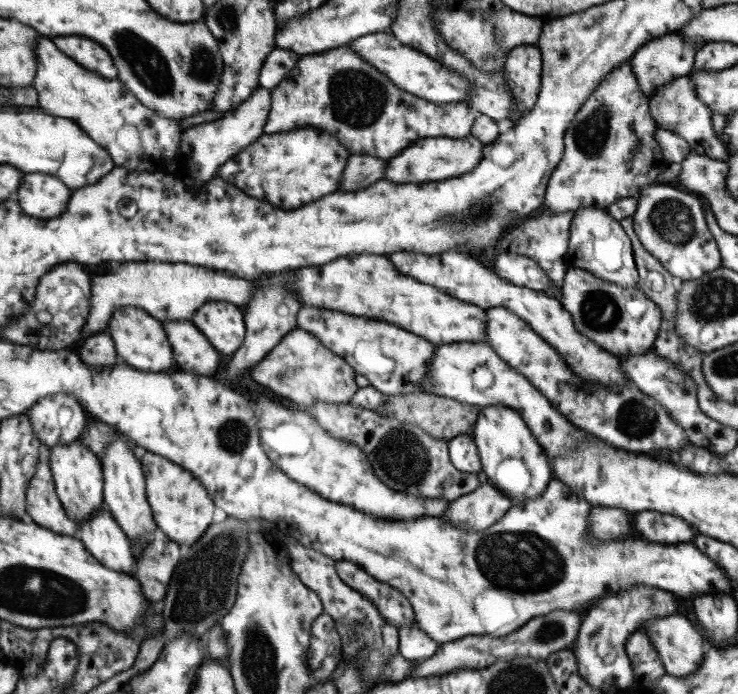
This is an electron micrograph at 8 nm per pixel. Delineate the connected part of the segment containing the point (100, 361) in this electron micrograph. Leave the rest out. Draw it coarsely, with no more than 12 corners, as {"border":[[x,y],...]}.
{"border":[[101,332],[81,345],[81,362],[89,368],[115,364],[111,337]]}

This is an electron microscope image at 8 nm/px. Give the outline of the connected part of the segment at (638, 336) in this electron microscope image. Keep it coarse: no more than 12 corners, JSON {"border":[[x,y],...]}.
{"border":[[568,267],[558,302],[608,354],[641,355],[655,303]]}

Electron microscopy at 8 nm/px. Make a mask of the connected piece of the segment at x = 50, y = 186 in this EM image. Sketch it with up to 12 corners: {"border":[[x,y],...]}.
{"border":[[22,173],[14,199],[26,215],[63,214],[67,186]]}

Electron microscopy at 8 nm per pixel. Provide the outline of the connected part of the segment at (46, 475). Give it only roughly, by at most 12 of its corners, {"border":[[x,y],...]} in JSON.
{"border":[[41,445],[25,491],[25,508],[35,524],[72,535],[54,491],[47,446]]}

